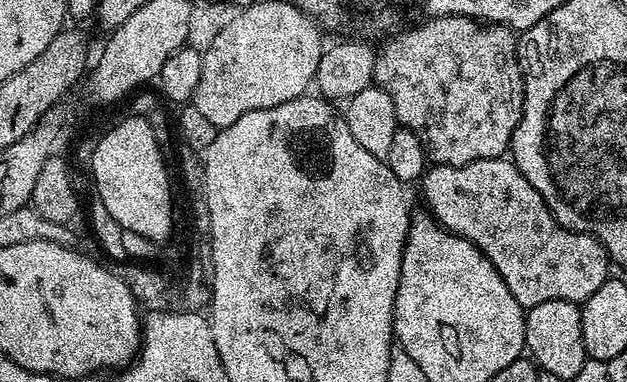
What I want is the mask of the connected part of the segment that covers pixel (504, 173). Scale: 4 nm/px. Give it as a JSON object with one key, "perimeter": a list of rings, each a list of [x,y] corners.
{"perimeter":[[[504,156],[483,159],[466,165],[433,165],[426,168],[419,182],[424,208],[447,231],[475,243],[487,259],[499,271],[507,291],[521,304],[522,309],[534,309],[539,303],[548,301],[576,301],[583,303],[604,281],[610,280],[609,254],[589,233],[576,233],[559,224],[551,215],[543,195],[527,183],[512,160]]]}

